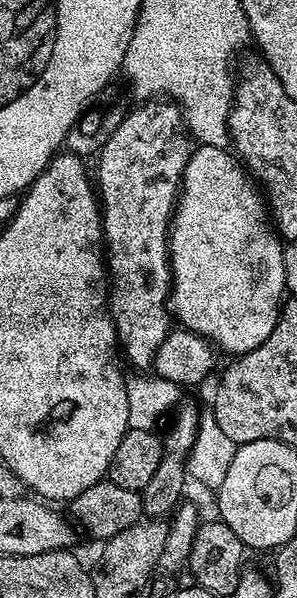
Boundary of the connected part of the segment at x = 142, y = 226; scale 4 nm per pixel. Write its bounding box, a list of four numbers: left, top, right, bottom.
[97,100,192,372]

